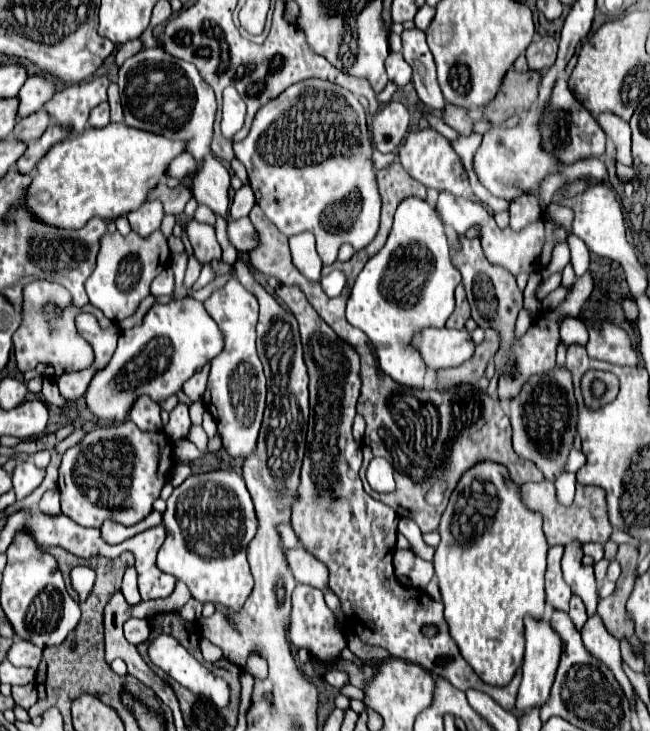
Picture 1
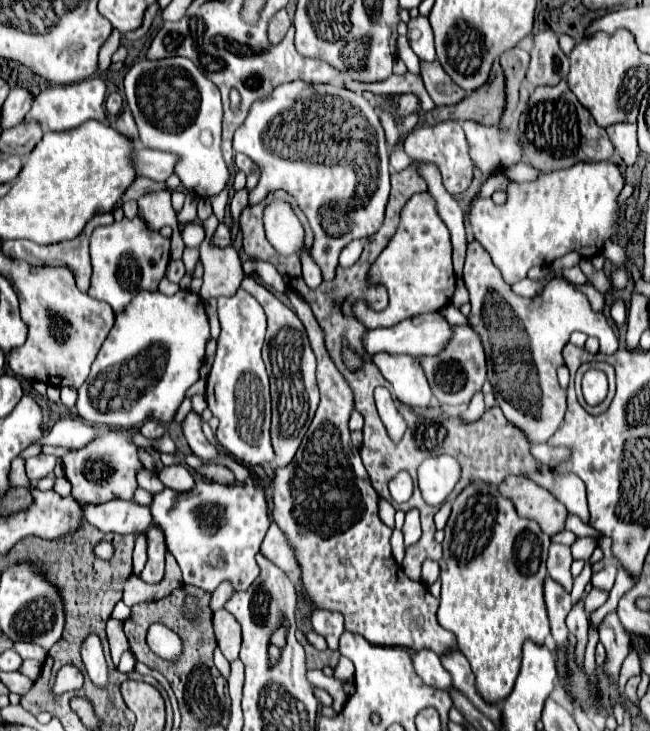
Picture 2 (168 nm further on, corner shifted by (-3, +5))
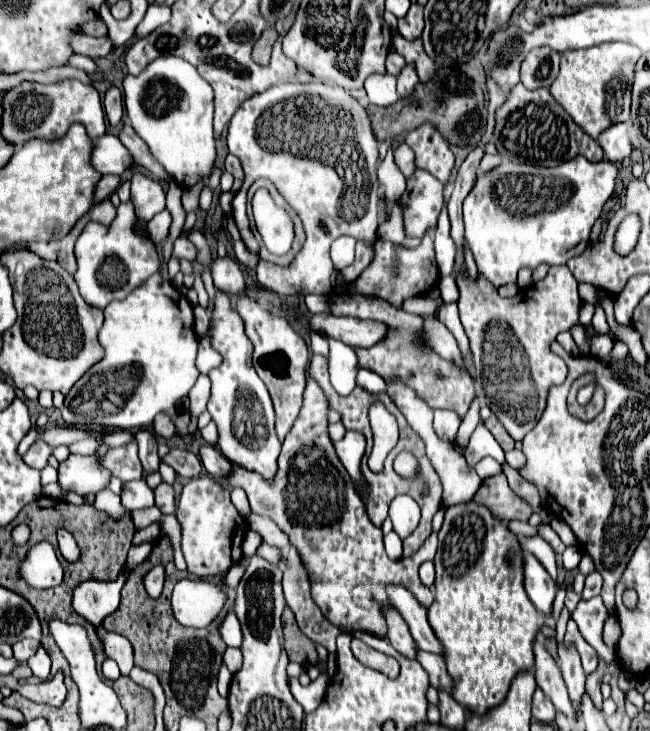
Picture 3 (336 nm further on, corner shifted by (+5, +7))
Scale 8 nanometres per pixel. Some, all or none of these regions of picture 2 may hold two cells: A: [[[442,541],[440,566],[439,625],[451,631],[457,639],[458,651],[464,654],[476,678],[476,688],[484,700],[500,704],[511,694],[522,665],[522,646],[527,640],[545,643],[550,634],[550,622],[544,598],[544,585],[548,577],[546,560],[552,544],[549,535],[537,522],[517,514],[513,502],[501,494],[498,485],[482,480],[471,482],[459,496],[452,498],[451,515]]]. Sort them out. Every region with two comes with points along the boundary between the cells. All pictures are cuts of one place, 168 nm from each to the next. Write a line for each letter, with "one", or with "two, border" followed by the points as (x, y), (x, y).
A: one

